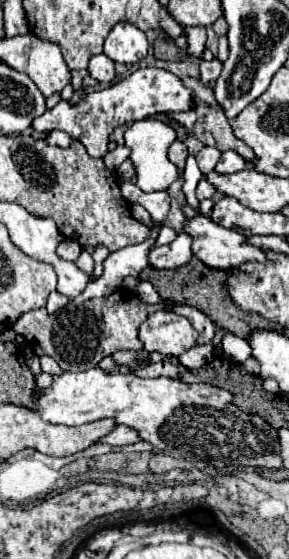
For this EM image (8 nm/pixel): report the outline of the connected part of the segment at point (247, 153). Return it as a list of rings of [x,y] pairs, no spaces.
[[[185,78],[183,82],[195,94],[195,108],[189,112],[177,112],[169,116],[183,124],[189,132],[193,132],[195,138],[201,140],[205,146],[215,146],[219,150],[235,150],[247,162],[255,162],[255,152],[233,134],[229,120],[225,118],[221,106],[213,96],[213,90],[201,86],[201,82],[195,78]]]

